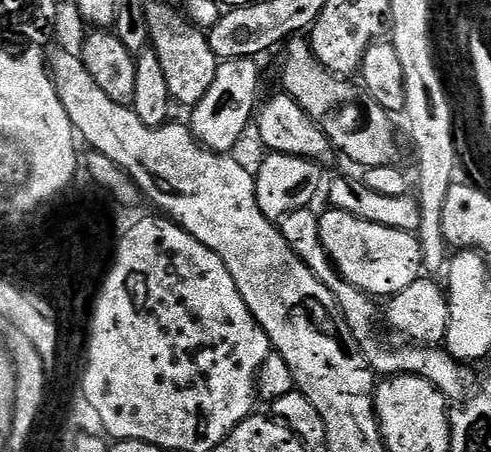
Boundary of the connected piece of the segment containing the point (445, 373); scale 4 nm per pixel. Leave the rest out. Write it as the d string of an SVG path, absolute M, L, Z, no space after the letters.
M304 209L297 213L289 213L281 220L281 230L289 249L293 249L293 253L297 253L297 257L312 271L317 277L317 281L324 283L337 297L345 321L353 333L353 337L359 342L359 348L362 349L363 356L369 361L369 365L376 376L416 375L432 383L441 394L447 396L448 400L455 401L455 398L467 387L467 375L462 371L464 368L461 363L449 355L446 350L439 347L420 347L418 345L394 347L393 344L386 343L375 332L376 300L339 278L339 272L336 271L335 264L331 262L331 258L327 256L327 250L323 248L319 215L316 212L313 213L311 209Z

